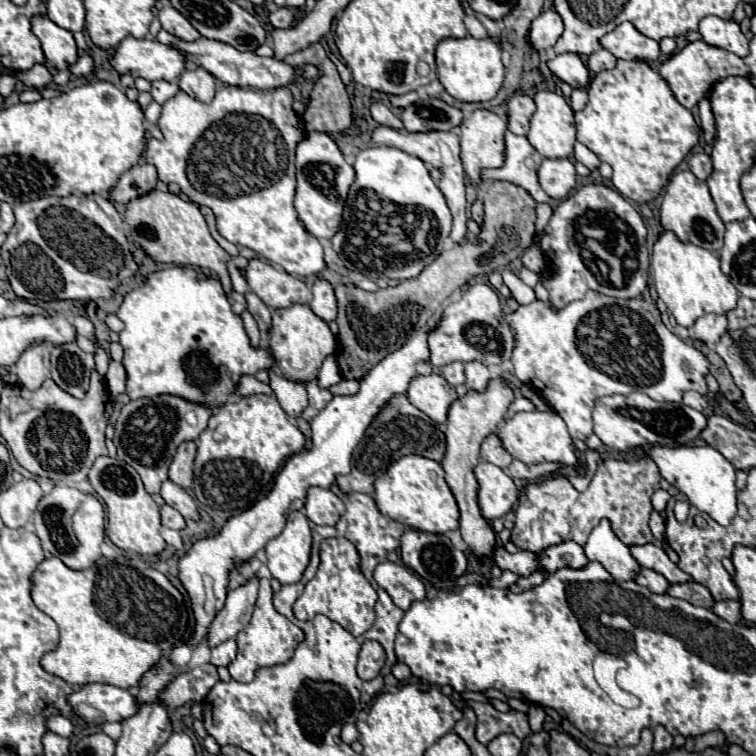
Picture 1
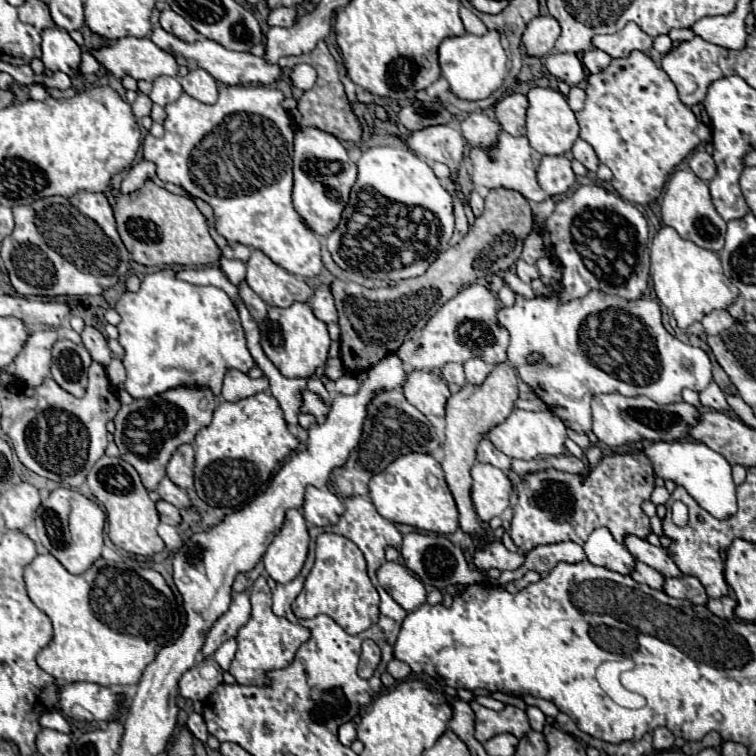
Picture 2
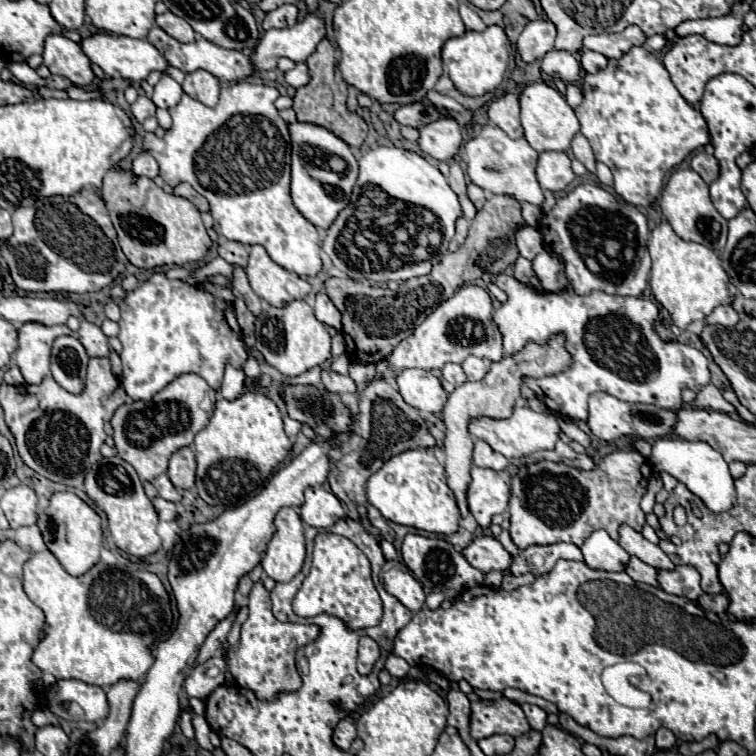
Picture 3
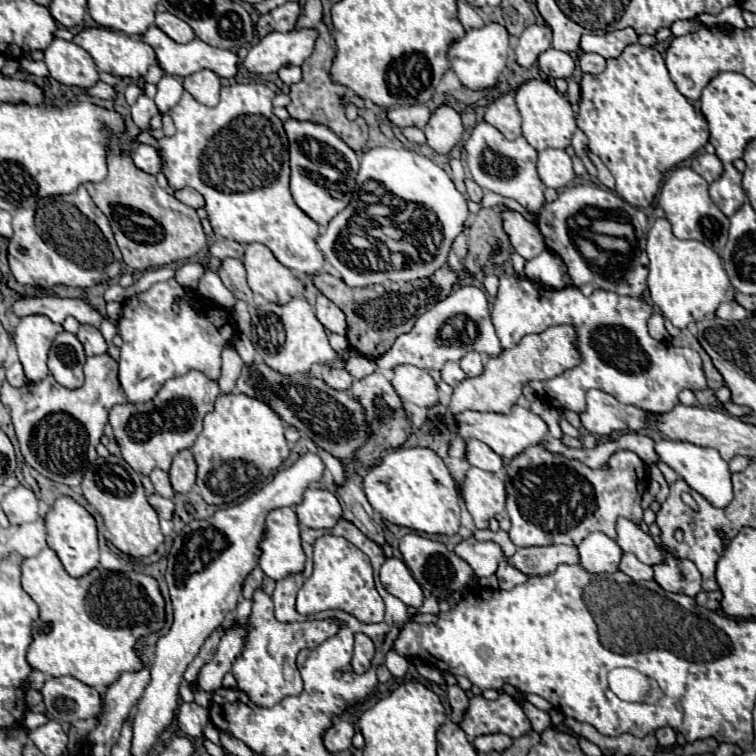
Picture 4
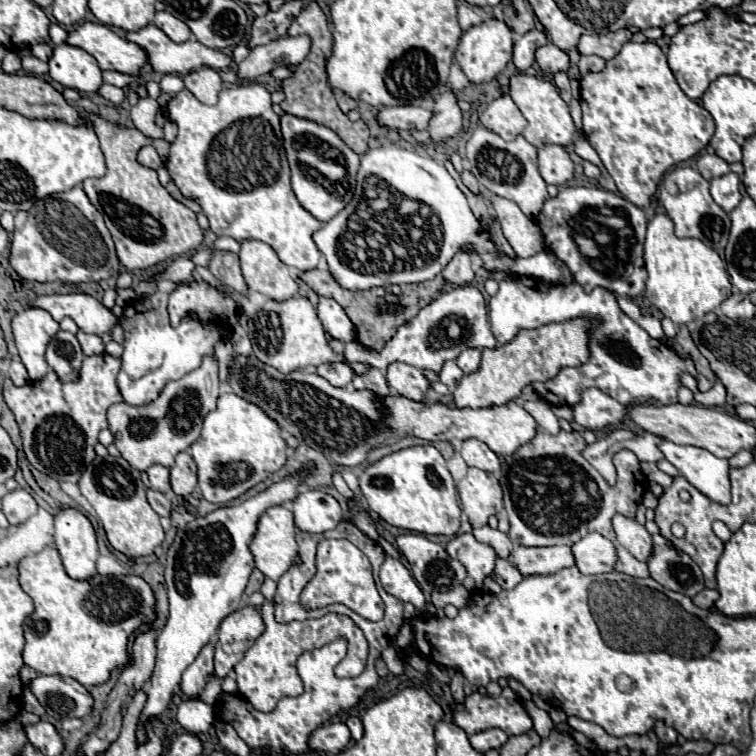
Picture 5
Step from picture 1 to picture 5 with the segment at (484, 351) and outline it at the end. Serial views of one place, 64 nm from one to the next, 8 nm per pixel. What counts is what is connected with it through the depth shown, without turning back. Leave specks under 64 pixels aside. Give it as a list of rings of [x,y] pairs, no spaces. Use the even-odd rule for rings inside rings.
[[[456,286],[436,296],[426,308],[422,308],[422,312],[418,312],[418,316],[414,316],[414,320],[398,328],[390,344],[386,344],[386,348],[382,348],[380,352],[364,347],[358,340],[352,340],[346,344],[344,358],[350,364],[364,362],[368,366],[374,366],[384,375],[386,375],[388,364],[396,360],[406,362],[418,370],[440,372],[442,364],[446,360],[454,360],[464,348],[482,350],[482,348],[494,348],[494,346],[496,346],[496,338],[490,332],[484,296],[474,286]]]

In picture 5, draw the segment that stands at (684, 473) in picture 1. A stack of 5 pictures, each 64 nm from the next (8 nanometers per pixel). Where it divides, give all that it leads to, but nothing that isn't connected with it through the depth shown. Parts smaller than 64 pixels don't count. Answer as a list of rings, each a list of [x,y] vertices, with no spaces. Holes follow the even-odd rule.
[[[662,440],[658,448],[694,488],[718,504],[730,502],[728,460],[722,460],[704,448],[680,446],[670,440]]]

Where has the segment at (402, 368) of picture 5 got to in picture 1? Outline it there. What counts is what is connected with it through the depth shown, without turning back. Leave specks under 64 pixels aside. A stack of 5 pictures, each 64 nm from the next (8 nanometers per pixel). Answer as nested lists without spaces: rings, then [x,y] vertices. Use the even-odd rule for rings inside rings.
[[[418,374],[410,380],[408,400],[436,422],[446,422],[448,406],[456,400],[454,388],[440,374]]]

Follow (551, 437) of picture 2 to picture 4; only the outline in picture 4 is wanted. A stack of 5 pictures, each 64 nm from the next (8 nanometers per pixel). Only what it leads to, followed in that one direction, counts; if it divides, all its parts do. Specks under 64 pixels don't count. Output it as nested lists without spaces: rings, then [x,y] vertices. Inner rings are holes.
[[[514,406],[508,414],[466,410],[466,412],[460,412],[458,416],[450,416],[450,414],[446,414],[446,416],[430,416],[428,424],[430,424],[430,434],[432,436],[442,434],[446,428],[452,428],[450,432],[462,436],[464,440],[476,438],[476,440],[488,444],[498,456],[502,456],[506,460],[518,456],[520,452],[524,452],[532,444],[546,442],[546,436],[548,436],[548,426],[544,424],[544,420],[538,418],[536,414],[532,414],[528,408],[522,408],[522,406]]]

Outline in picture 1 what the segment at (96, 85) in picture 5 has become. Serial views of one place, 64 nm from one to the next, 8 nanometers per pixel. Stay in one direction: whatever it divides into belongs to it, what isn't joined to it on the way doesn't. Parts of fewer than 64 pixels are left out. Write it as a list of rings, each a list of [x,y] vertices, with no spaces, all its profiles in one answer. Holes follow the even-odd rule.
[[[38,16],[32,20],[32,32],[42,42],[46,68],[68,70],[72,64],[76,64],[78,46],[68,30],[56,26],[48,16]]]

